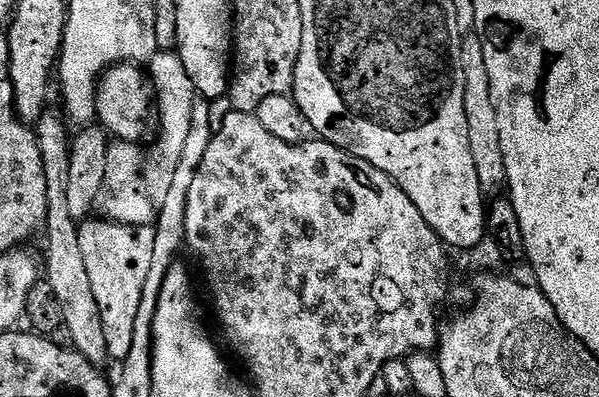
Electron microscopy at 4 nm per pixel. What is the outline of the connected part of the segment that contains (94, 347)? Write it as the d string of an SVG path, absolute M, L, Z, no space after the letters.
M47 107L36 122L36 135L40 154L44 162L44 178L48 182L48 214L46 215L46 262L44 258L45 283L56 290L60 302L62 323L67 324L73 333L74 351L84 354L88 362L102 366L108 360L108 342L104 339L104 322L100 322L100 306L96 294L92 294L92 282L88 278L88 269L84 263L84 253L80 246L78 233L79 221L72 218L68 211L68 166L70 165L70 145L72 132L57 107Z

